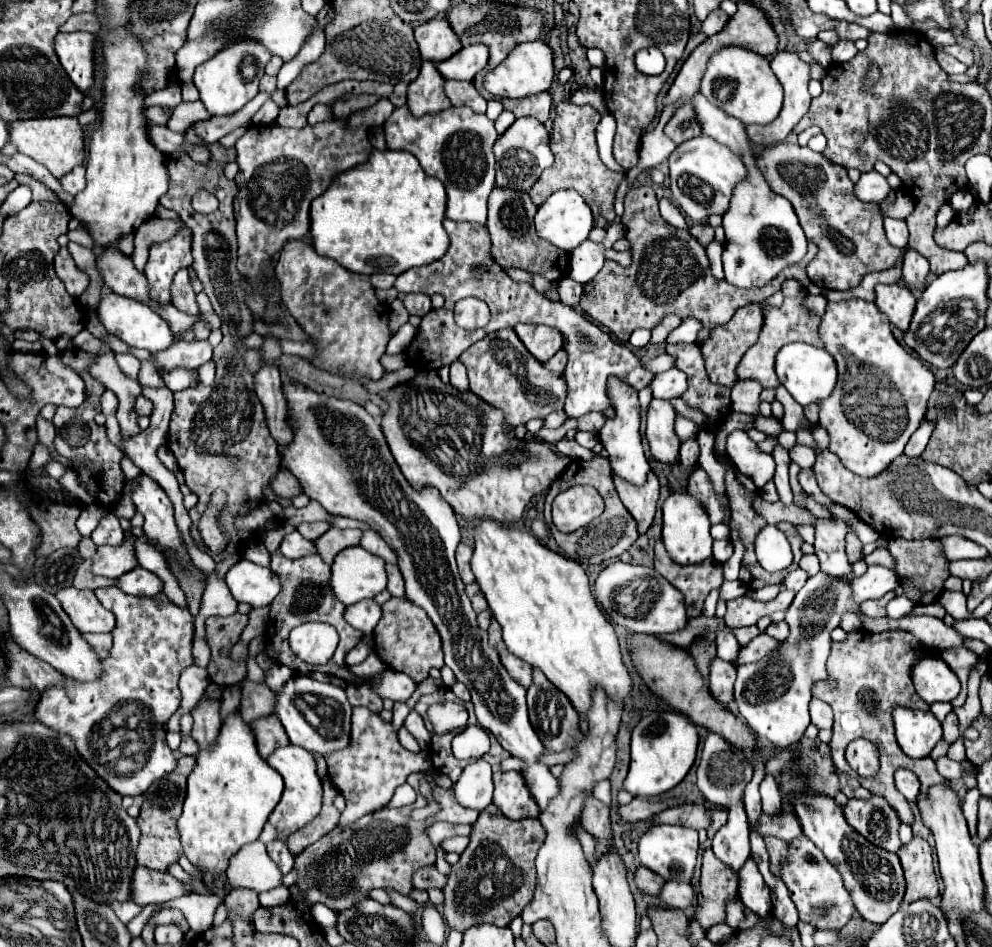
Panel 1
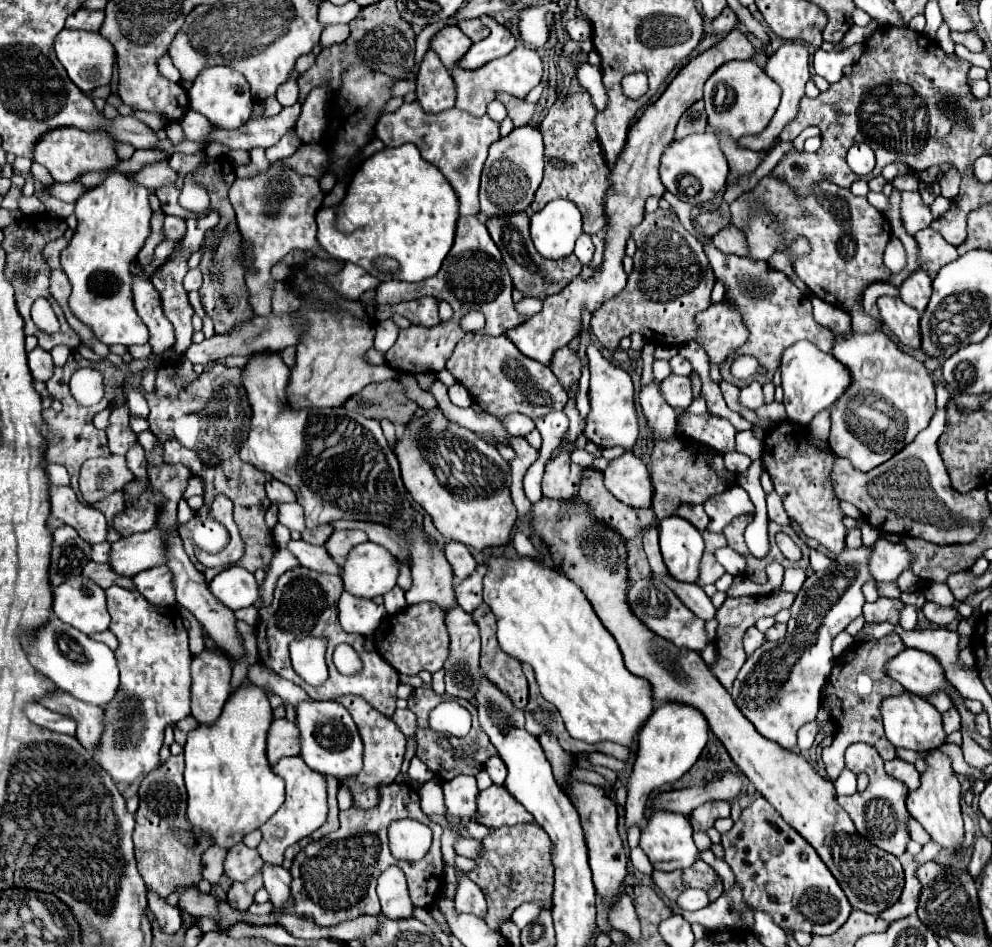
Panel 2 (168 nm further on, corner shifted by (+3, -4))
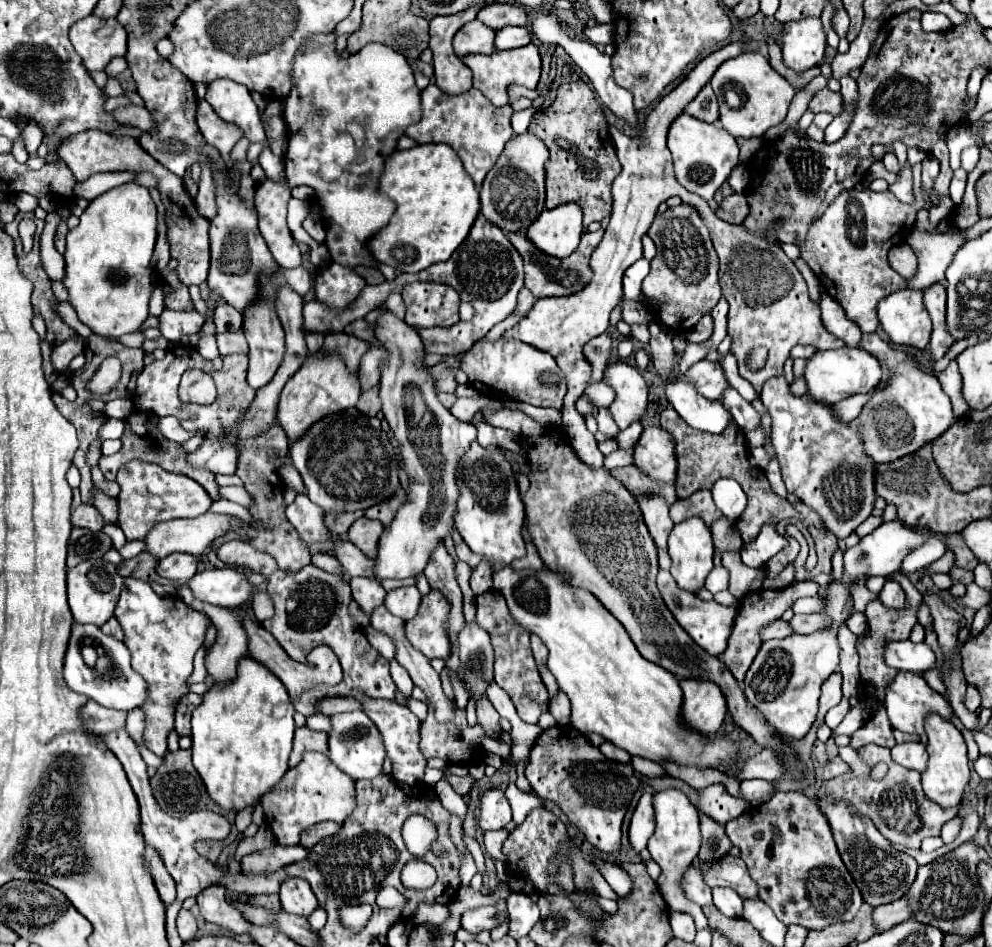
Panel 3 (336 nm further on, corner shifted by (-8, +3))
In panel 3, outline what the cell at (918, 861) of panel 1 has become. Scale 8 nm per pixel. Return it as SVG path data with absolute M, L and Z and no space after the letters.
M904 895L902 899L898 899L894 903L888 903L888 905L874 909L874 925L878 931L890 929L890 927L894 927L910 917L912 917L912 909L910 909L908 895Z

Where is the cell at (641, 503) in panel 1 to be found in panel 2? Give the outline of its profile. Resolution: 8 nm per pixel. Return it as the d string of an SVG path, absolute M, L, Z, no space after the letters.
M633 452L615 458L605 470L607 490L621 502L635 508L649 508L653 498L651 474L645 462Z

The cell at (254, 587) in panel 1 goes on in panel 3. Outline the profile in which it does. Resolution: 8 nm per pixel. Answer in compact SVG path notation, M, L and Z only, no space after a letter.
M234 567L206 569L196 573L188 585L200 601L228 609L248 603L254 593L254 587L250 585L244 571Z

